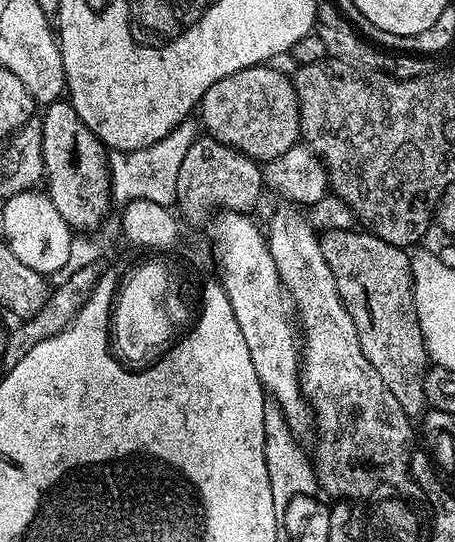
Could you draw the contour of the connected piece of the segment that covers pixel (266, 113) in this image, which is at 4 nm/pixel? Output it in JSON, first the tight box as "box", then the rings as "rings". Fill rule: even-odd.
{"box":[198,64,302,164],"rings":[[[261,64],[242,68],[210,84],[198,107],[198,115],[211,137],[261,164],[273,162],[302,138],[296,83],[274,67]]]}

